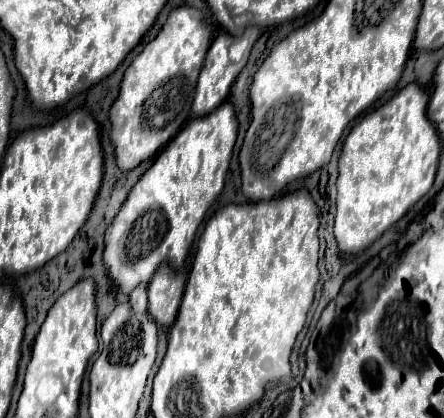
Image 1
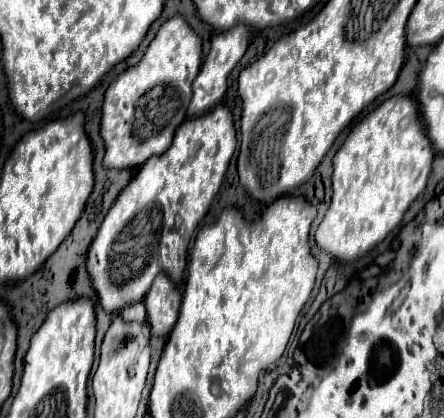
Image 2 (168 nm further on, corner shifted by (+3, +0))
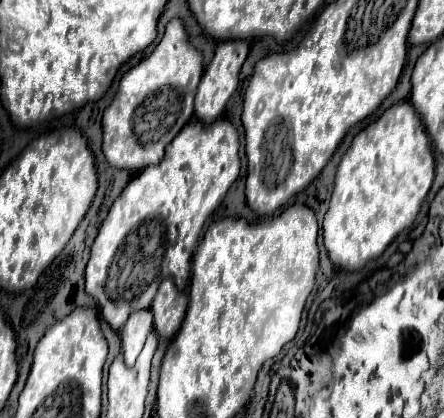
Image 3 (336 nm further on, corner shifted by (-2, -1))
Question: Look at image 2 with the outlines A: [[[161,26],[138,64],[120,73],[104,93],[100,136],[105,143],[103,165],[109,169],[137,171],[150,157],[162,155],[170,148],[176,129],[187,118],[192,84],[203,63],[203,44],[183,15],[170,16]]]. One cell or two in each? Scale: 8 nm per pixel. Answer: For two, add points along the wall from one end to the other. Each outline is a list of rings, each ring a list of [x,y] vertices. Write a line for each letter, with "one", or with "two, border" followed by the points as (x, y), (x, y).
A: one

